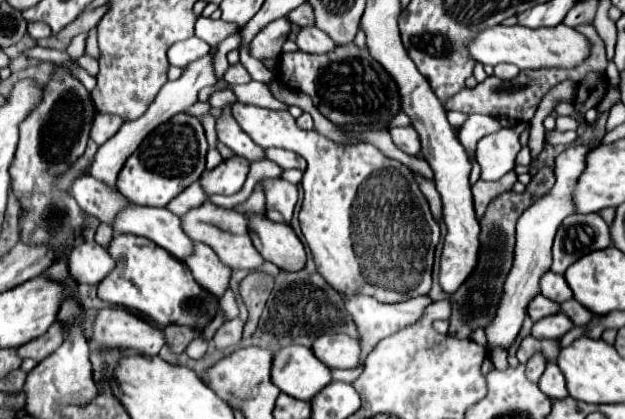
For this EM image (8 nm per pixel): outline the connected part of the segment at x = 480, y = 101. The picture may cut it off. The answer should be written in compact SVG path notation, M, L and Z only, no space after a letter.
M593 22L591 24L581 24L577 26L577 32L581 32L589 42L591 42L591 52L589 56L585 58L585 62L581 62L579 66L575 68L539 68L539 70L521 70L513 80L501 80L501 78L495 78L493 76L487 76L483 82L479 82L475 88L463 88L461 92L457 92L455 96L451 96L449 100L443 102L443 108L445 110L459 110L463 114L487 114L487 116L493 116L493 118L501 118L501 116L511 116L519 122L529 122L533 118L533 112L537 110L537 104L541 102L541 98L553 88L557 86L559 82L563 80L573 80L573 82L579 82L581 76L585 76L587 72L591 70L597 70L597 72L605 72L607 68L607 56L605 56L605 42L601 40L601 36L597 34Z

